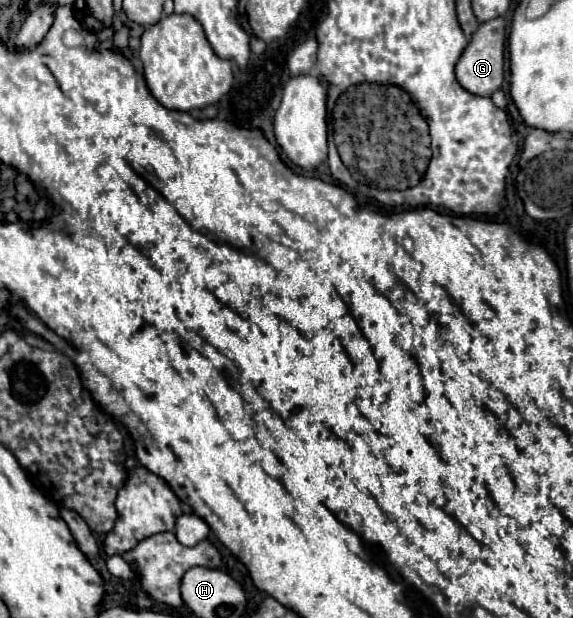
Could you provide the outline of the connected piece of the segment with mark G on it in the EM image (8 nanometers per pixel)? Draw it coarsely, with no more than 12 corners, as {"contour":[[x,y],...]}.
{"contour":[[505,19],[481,23],[455,67],[473,95],[503,83]]}

